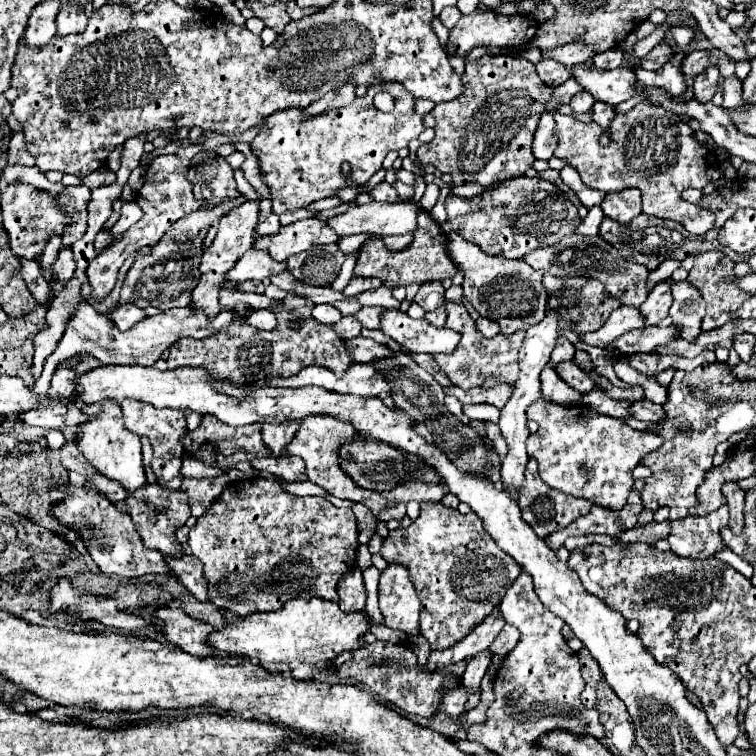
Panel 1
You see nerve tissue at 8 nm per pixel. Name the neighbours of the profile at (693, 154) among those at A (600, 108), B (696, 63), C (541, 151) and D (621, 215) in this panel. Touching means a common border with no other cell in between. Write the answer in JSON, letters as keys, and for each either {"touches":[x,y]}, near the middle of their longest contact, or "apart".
{"A":{"touches":[610,122]},"B":"apart","C":{"touches":[553,132]},"D":{"touches":[630,187]}}

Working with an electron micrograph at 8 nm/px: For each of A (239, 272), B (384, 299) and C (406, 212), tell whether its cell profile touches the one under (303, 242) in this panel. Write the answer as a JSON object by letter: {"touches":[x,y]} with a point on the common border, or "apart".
{"A":{"touches":[269,254]},"B":"apart","C":{"touches":[333,229]}}

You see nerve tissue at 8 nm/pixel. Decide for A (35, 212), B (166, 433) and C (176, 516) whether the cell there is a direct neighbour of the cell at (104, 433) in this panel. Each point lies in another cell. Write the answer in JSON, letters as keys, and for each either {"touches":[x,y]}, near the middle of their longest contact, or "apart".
{"A":"apart","B":{"touches":[124,422]},"C":{"touches":[137,489]}}

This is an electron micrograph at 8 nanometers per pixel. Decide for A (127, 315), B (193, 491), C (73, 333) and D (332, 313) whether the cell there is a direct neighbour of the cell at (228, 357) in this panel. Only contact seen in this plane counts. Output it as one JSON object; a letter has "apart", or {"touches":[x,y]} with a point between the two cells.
{"A":"apart","B":"apart","C":{"touches":[202,338]},"D":{"touches":[317,319]}}

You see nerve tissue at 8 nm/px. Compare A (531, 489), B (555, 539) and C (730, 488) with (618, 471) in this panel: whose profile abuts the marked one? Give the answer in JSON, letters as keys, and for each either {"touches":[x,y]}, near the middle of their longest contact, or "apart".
{"A":{"touches":[553,487]},"B":{"touches":[611,509]},"C":"apart"}

